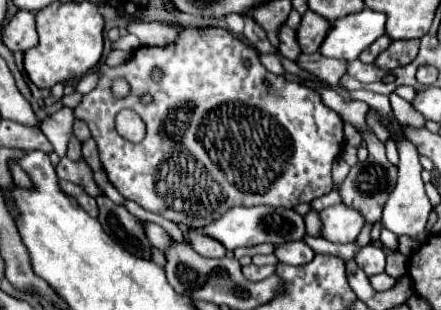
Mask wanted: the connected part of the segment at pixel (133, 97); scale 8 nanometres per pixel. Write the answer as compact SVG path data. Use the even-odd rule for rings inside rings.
M183 28L173 44L167 44L167 46L139 46L135 50L135 54L127 62L123 62L121 66L115 66L115 68L111 68L107 64L101 64L99 66L99 82L97 82L95 90L91 90L87 96L83 96L79 106L73 108L73 114L75 114L75 118L83 120L89 126L91 136L97 142L99 158L101 158L101 164L103 164L103 168L107 172L109 182L127 200L133 200L139 206L143 206L145 210L161 214L167 220L171 220L175 224L185 224L189 228L203 228L203 224L211 224L211 220L217 220L219 216L223 216L223 212L227 212L233 206L259 206L259 204L265 204L265 206L293 208L293 206L297 206L301 202L311 202L311 200L315 200L319 196L329 194L331 188L333 188L331 164L339 156L341 146L343 146L343 122L333 110L329 110L321 102L321 98L319 98L319 94L315 94L315 90L307 88L303 84L297 84L297 82L287 82L281 76L275 76L275 74L267 72L263 68L261 60L259 60L259 54L247 42L243 42L241 38L233 36L231 32L227 32L223 28ZM243 60L249 60L249 68L243 64ZM155 70L161 72L161 80L153 80L153 72ZM119 76L125 78L131 84L131 94L127 98L123 98L123 100L119 100L119 98L115 98L111 94L111 80L119 78ZM143 94L151 94L153 102L143 104L141 102ZM123 108L135 110L141 116L141 120L145 122L147 134L145 134L143 142L133 144L133 142L121 138L115 132L115 116Z

